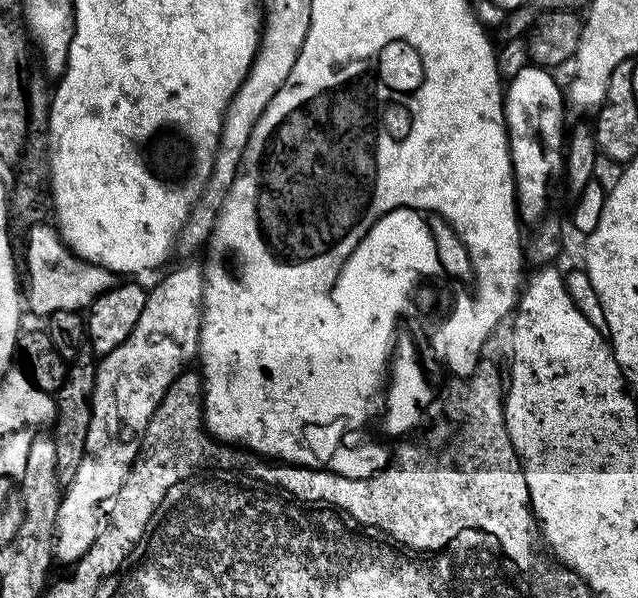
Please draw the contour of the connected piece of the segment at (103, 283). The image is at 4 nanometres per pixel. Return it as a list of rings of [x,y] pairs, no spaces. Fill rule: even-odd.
[[[36,224],[27,234],[27,286],[25,282],[25,302],[31,305],[35,314],[50,316],[62,310],[86,311],[101,295],[117,285],[116,275],[104,266],[85,262],[72,254],[54,225]]]

